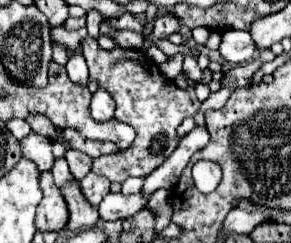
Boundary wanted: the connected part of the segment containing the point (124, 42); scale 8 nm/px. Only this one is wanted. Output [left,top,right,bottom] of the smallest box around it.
[100,18,144,50]

